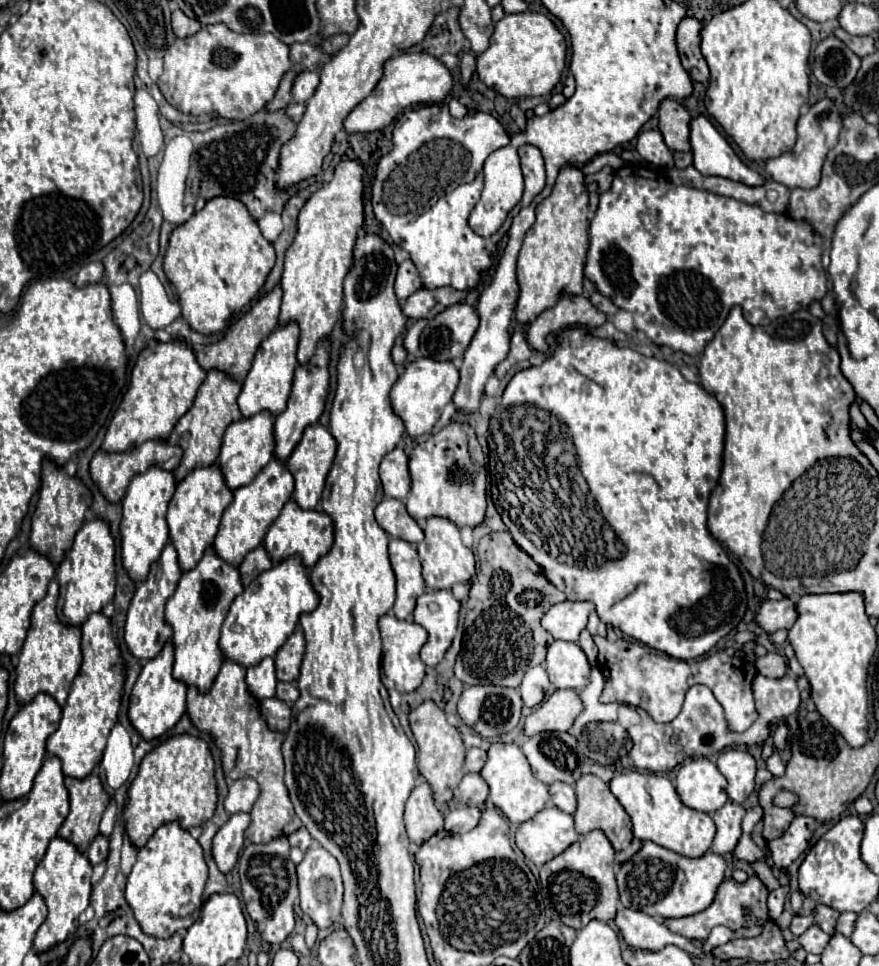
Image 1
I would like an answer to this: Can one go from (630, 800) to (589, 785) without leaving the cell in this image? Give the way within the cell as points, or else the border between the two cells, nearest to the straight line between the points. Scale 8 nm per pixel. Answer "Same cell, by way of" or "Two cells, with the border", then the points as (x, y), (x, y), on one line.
Two cells, with the border (610, 783), (611, 792), (619, 800), (621, 806), (625, 808), (625, 812), (631, 817), (632, 831), (635, 838), (642, 841)

